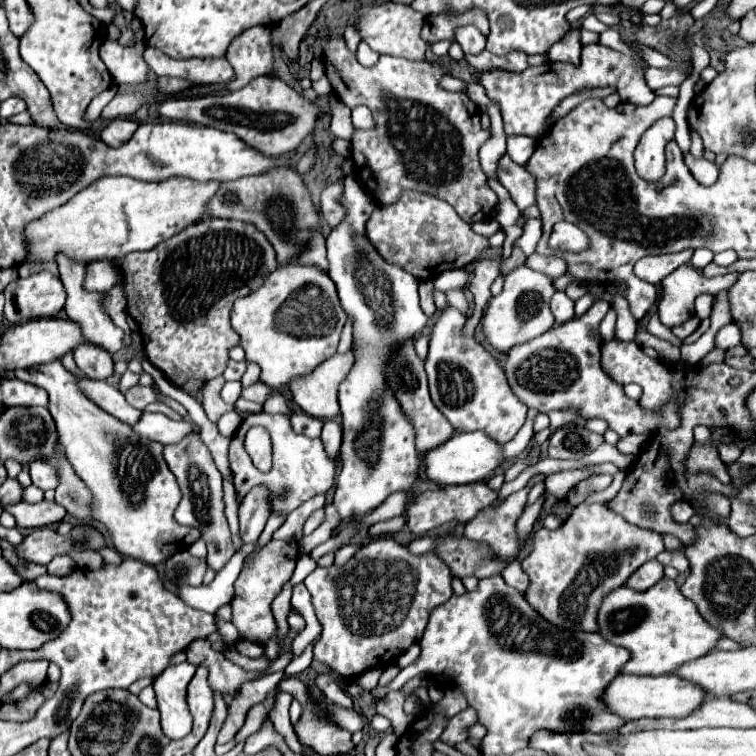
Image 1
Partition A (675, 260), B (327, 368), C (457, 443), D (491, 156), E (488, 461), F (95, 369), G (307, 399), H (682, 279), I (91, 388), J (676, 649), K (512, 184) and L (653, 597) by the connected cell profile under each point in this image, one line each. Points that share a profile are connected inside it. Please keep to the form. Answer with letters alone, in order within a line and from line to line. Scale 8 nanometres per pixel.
A
B G
C E
D
F
H
I
J L
K

